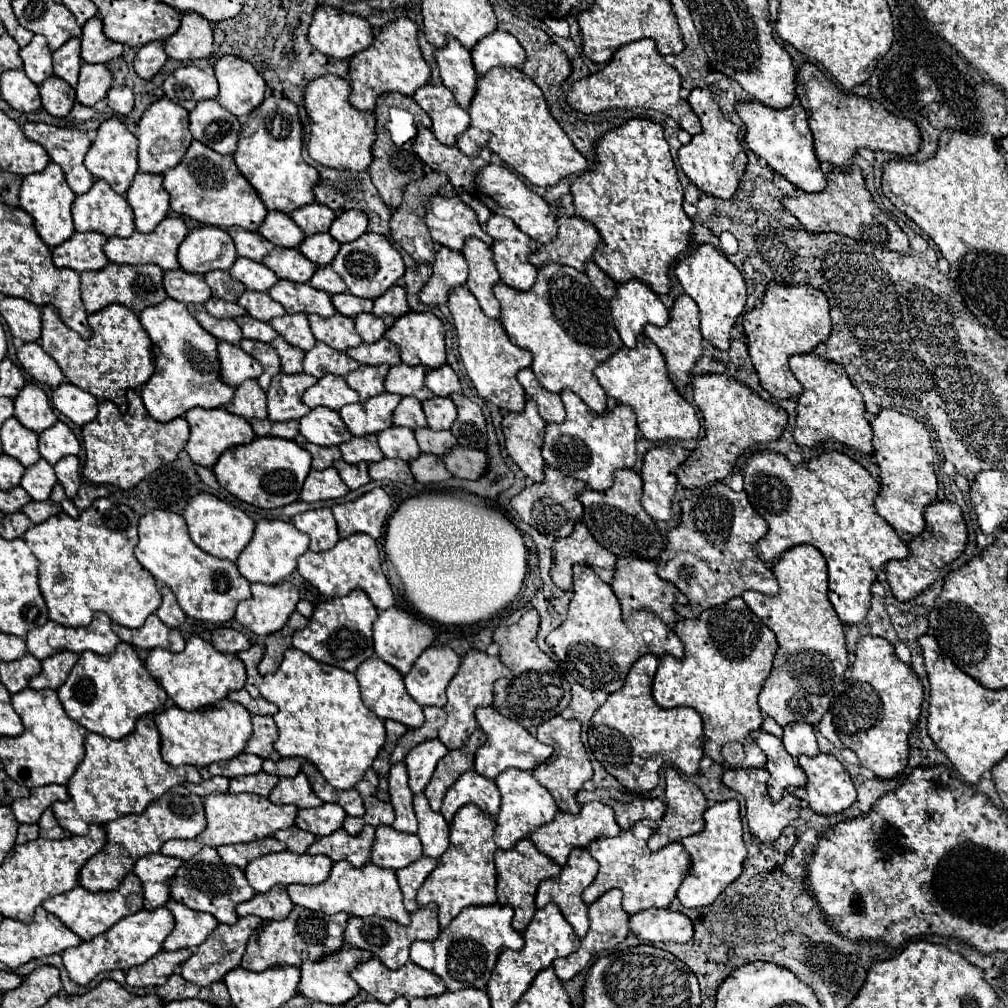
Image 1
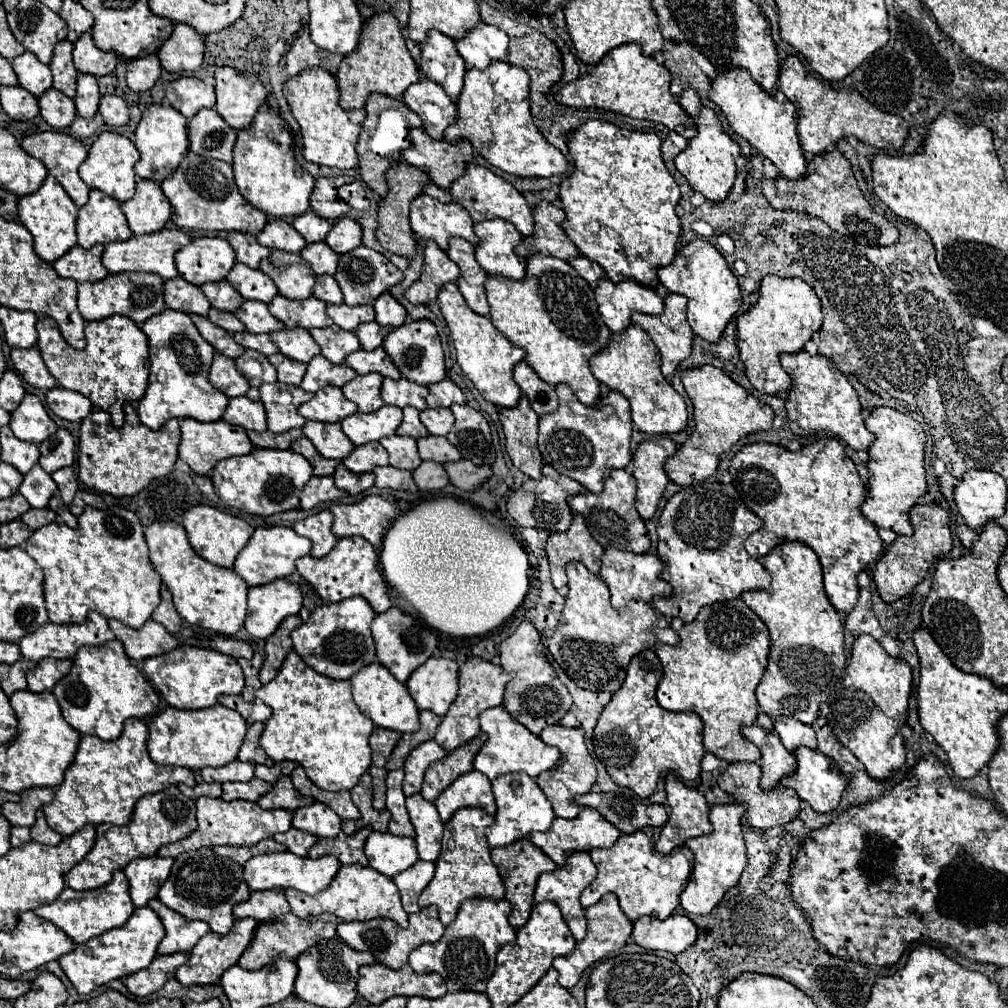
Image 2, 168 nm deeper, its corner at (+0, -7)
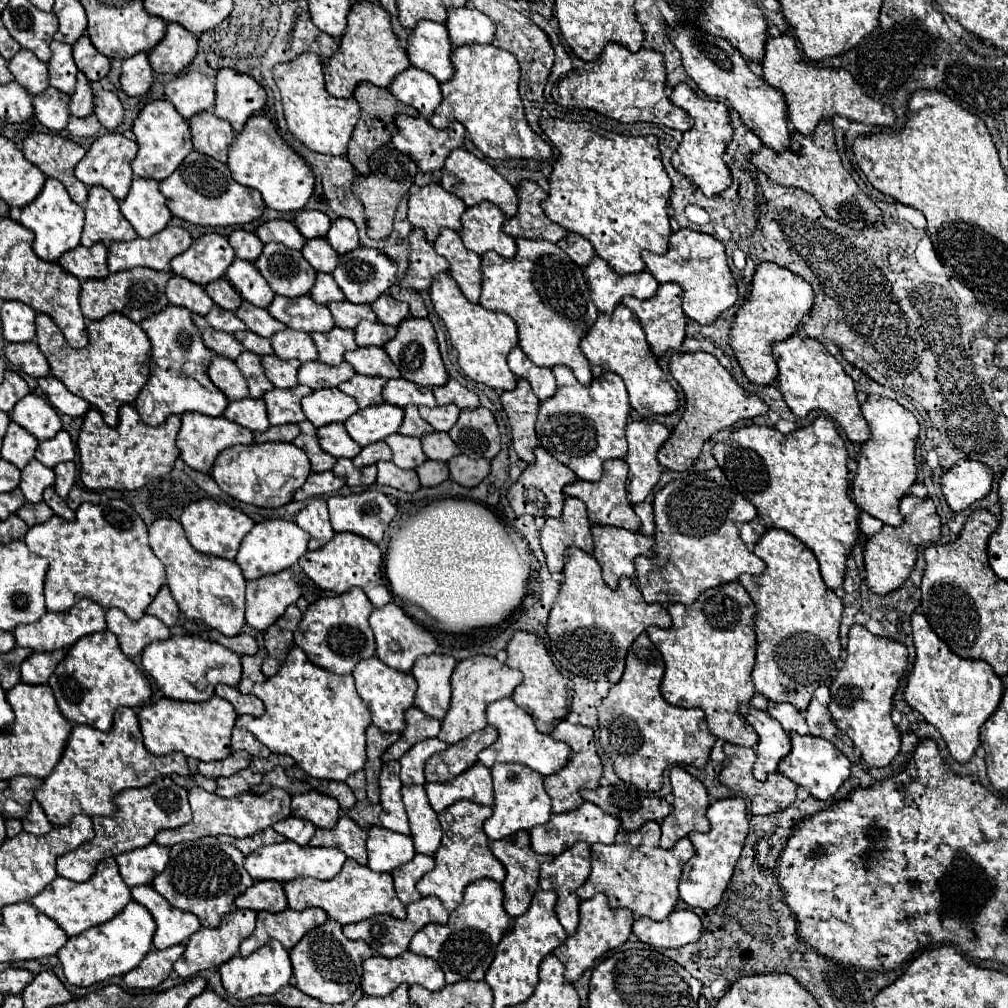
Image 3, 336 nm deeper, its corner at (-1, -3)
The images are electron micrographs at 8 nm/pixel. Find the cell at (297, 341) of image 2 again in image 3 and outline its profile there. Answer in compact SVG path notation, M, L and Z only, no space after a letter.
M284 329L276 335L270 337L274 353L288 361L288 359L298 359L302 363L306 361L314 361L318 359L318 351L316 345L312 343L312 337L304 331L294 331L294 329Z

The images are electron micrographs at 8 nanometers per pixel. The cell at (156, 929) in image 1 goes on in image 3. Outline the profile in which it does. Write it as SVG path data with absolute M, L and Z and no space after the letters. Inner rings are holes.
M130 901L122 913L102 923L100 927L86 929L84 933L70 937L68 943L58 951L58 959L64 967L66 979L76 987L90 987L114 975L126 975L136 969L144 955L152 949L152 935L156 933L156 921L150 911L140 903ZM100 929L100 931L98 931Z

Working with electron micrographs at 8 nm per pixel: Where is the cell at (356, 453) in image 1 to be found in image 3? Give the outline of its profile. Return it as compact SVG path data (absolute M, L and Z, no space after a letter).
M376 441L376 443L370 443L366 447L362 447L362 451L352 459L352 463L362 469L362 467L368 467L368 465L374 465L378 461L390 461L392 459L392 453L390 453L390 447L384 443L384 441Z

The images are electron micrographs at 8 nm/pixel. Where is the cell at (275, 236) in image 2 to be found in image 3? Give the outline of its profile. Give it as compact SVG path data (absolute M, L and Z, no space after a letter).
M276 219L276 221L268 221L264 225L258 227L256 235L260 237L262 243L270 243L270 241L276 241L276 243L282 243L290 249L300 249L304 245L304 237L298 233L296 225L290 223L290 221L282 221L282 219Z

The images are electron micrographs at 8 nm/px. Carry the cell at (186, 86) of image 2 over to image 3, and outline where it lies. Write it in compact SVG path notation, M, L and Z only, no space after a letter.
M188 71L166 85L166 99L184 119L190 119L200 111L212 111L216 99L214 83L204 73Z

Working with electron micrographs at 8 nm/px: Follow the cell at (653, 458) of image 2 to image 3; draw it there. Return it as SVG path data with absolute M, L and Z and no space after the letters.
M650 421L628 423L626 463L630 467L628 499L632 505L644 503L644 499L652 493L654 485L658 483L664 467L658 463L656 455L668 437L670 429L666 429L662 423L650 423Z

